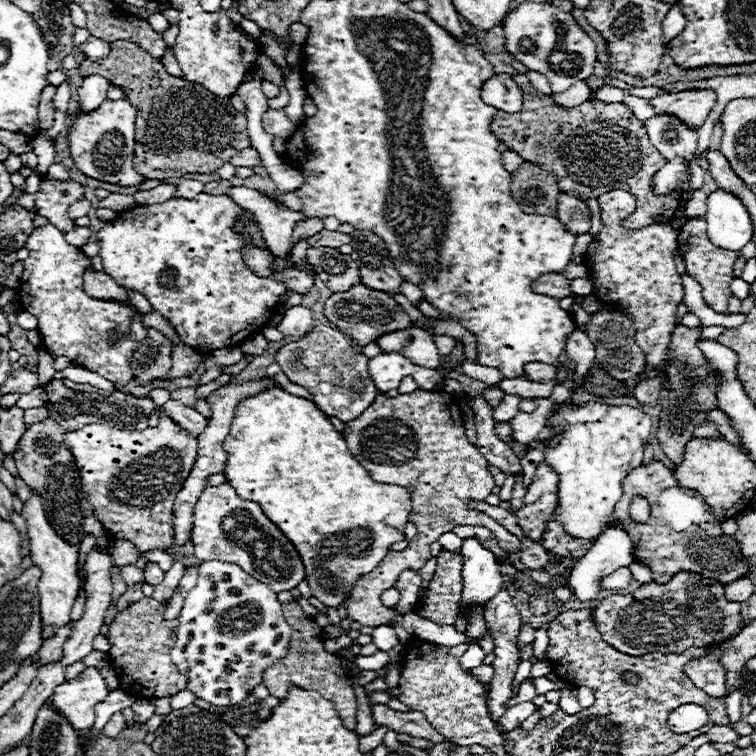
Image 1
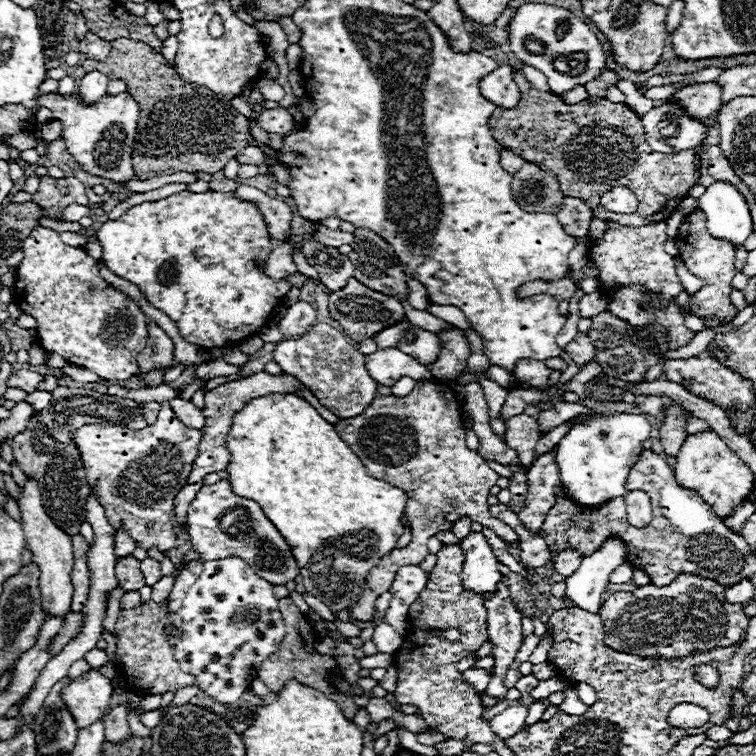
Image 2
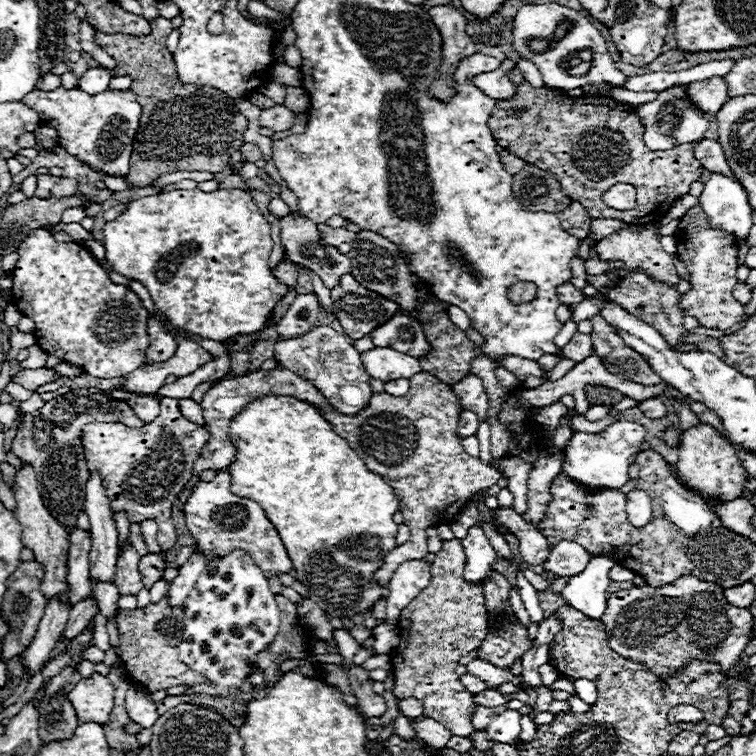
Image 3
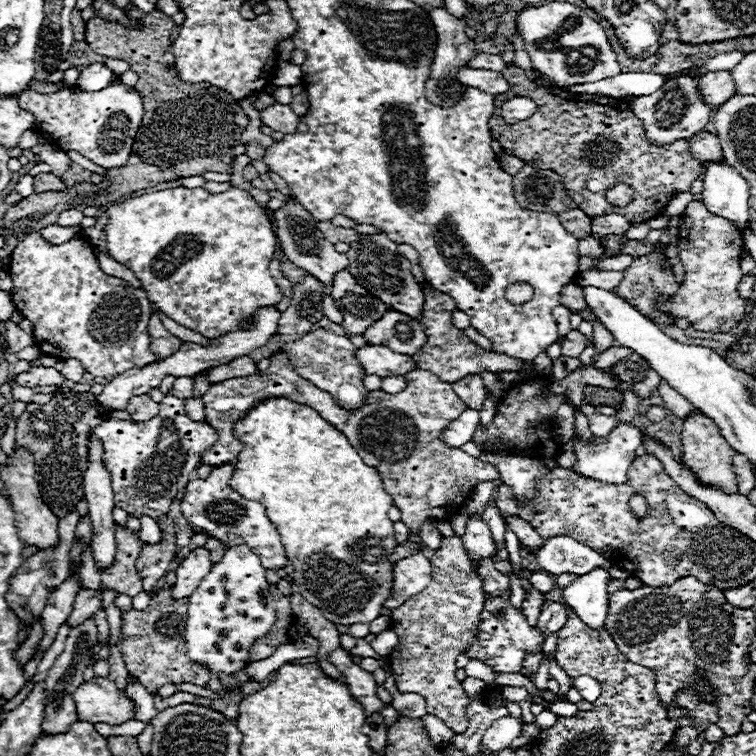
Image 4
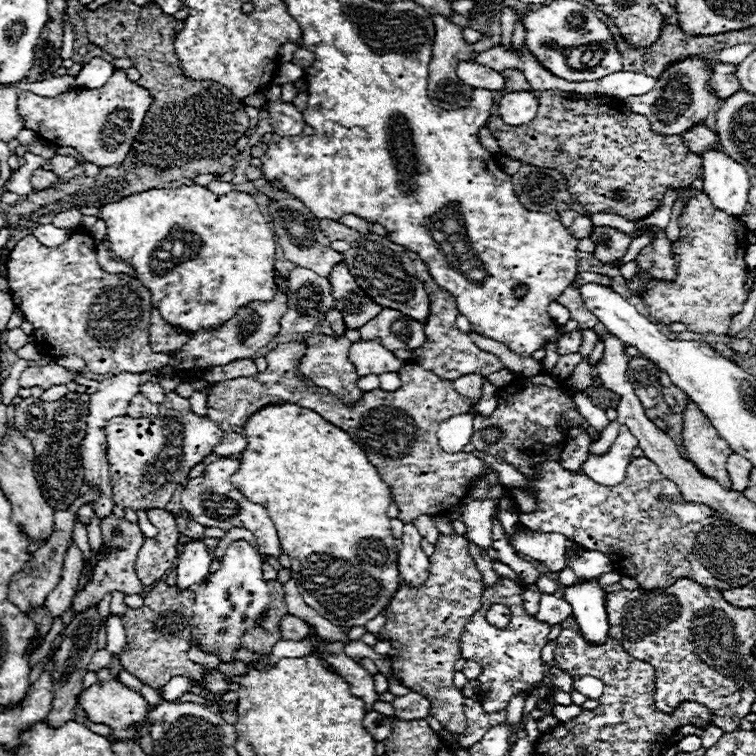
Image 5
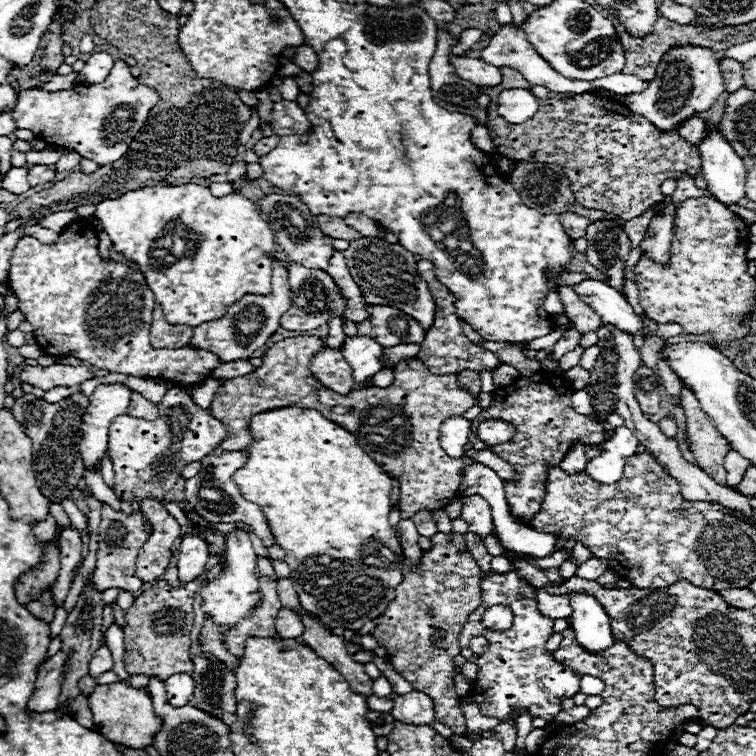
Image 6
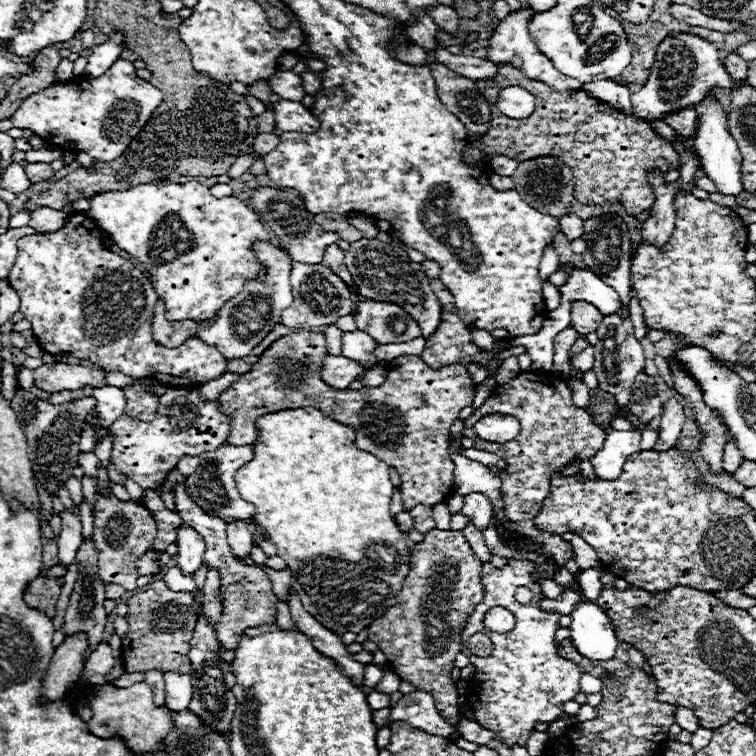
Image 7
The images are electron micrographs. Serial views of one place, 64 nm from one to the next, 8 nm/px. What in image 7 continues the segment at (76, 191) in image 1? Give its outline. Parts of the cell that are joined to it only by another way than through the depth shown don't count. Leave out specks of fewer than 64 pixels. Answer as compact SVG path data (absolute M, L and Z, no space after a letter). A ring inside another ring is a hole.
M36 162L36 164L26 164L26 176L30 180L30 184L36 184L36 182L44 182L48 178L52 178L54 170L50 168L50 164L42 164L42 162Z

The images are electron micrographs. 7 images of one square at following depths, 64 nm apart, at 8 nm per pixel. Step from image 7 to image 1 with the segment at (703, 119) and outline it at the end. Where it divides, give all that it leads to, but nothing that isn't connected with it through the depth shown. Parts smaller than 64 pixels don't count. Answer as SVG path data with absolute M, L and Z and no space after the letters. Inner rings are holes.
M720 188L708 196L706 206L710 242L722 250L740 252L752 240L752 222L744 204Z

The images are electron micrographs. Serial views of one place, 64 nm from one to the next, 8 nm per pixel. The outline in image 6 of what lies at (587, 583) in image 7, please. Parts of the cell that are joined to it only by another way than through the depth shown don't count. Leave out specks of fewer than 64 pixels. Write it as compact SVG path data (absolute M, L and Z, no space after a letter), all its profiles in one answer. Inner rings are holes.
M592 556L592 558L586 560L584 564L578 564L576 574L578 574L580 578L586 578L586 580L596 580L596 578L602 576L606 570L608 570L608 562L606 562L604 558Z

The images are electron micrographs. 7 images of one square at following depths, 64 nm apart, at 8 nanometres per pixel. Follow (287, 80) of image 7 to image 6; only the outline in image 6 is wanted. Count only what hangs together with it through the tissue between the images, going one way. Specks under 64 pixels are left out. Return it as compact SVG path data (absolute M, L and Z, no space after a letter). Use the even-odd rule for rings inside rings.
M276 78L276 80L272 80L272 86L276 86L280 90L282 98L284 100L290 100L290 102L294 102L298 98L298 94L300 94L294 78L282 78L282 80Z

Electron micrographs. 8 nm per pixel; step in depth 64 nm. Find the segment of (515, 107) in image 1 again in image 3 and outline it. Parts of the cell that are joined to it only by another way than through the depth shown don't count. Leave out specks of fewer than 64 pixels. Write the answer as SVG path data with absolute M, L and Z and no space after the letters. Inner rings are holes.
M504 60L500 64L500 68L492 70L492 72L484 72L480 76L476 76L472 82L490 98L494 100L510 100L516 94L516 86L512 84L512 80L508 78L508 72L514 68L514 64L510 60Z

